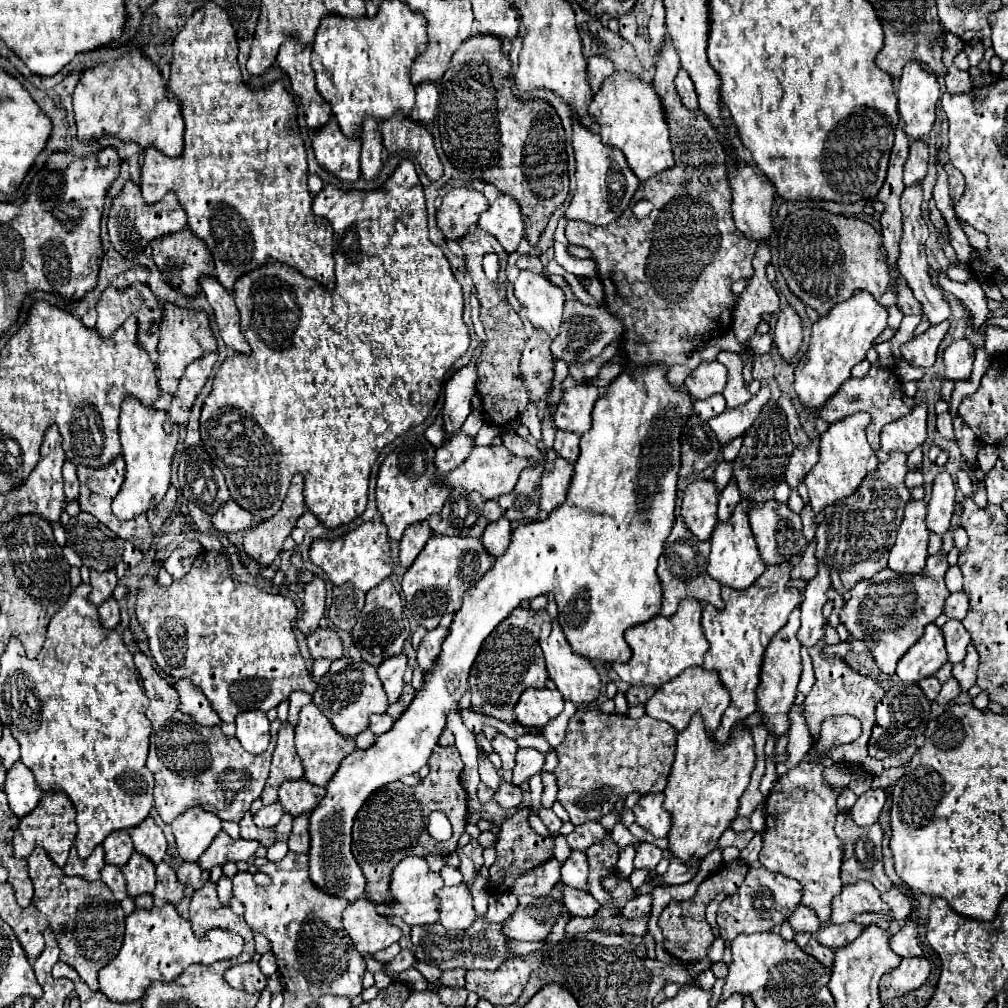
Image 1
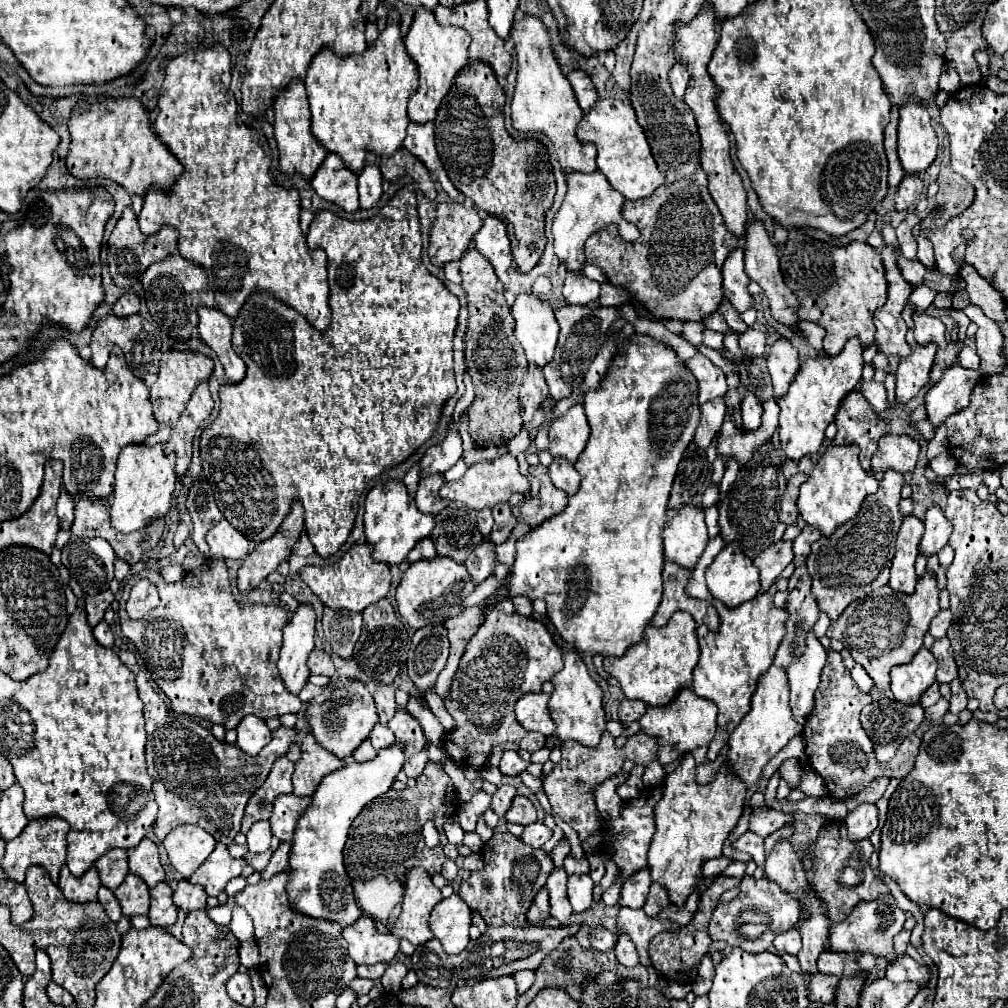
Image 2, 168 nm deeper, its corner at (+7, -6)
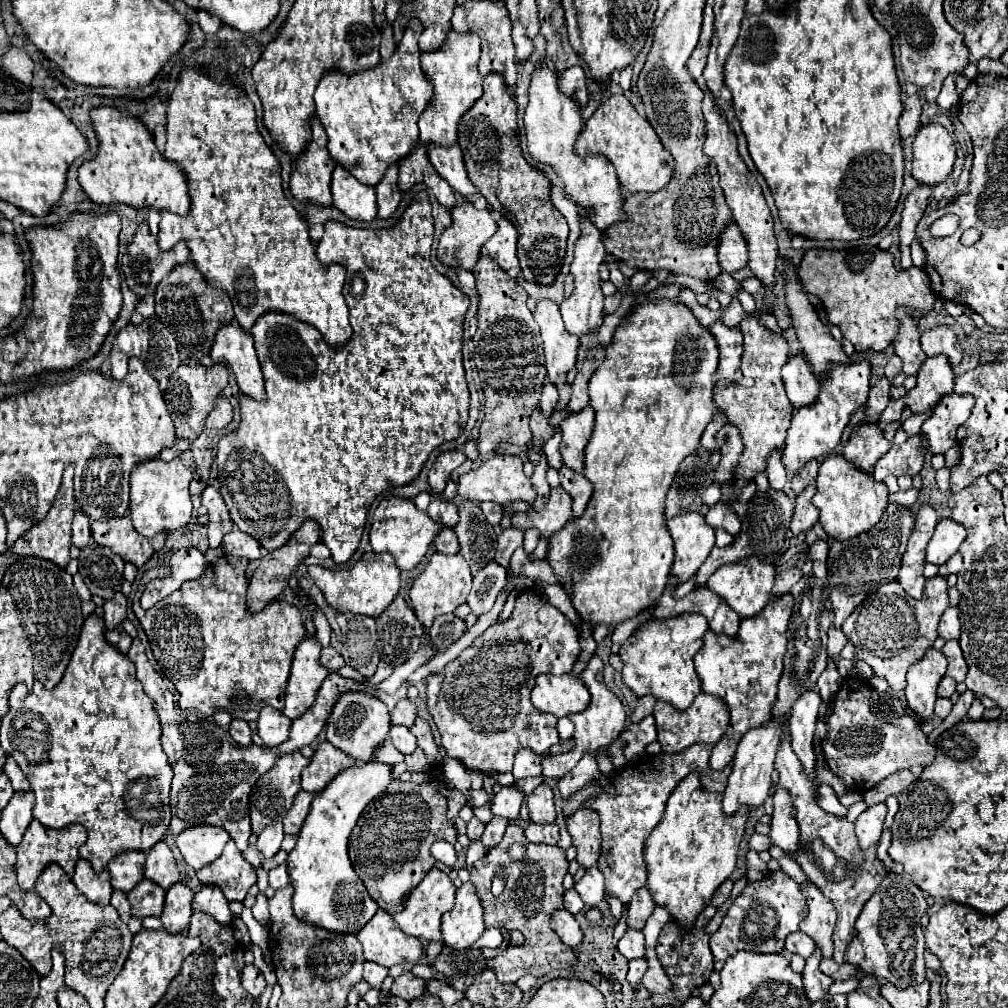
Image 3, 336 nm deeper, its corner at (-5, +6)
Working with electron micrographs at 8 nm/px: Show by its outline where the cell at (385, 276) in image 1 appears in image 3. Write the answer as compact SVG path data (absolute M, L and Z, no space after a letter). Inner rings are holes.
M417 192L413 202L405 208L403 216L397 220L395 226L391 228L353 228L347 226L339 220L329 220L325 224L325 234L317 244L317 258L321 262L337 262L347 268L347 278L345 278L345 300L351 312L351 328L353 336L343 344L343 346L331 346L329 342L325 344L323 336L319 330L307 322L301 322L295 318L295 314L287 312L277 312L269 310L257 318L253 328L249 330L253 340L255 340L255 350L261 362L261 370L265 376L265 400L255 400L247 394L239 394L239 412L241 412L241 422L239 428L231 434L225 434L219 440L217 446L217 470L219 470L219 492L231 512L231 518L235 526L249 536L253 536L261 546L267 550L275 550L289 536L301 526L305 520L313 518L321 526L321 540L325 546L331 550L331 558L339 562L347 562L353 552L357 550L357 544L361 540L365 522L367 522L367 512L371 508L371 502L375 500L377 494L381 494L389 486L401 486L411 482L423 468L427 456L431 454L433 448L439 444L457 438L467 422L469 416L469 390L467 390L467 380L465 380L465 370L463 370L463 320L469 308L469 296L463 294L459 288L453 286L453 282L439 274L435 266L431 264L431 242L433 242L433 216L431 216L431 202L427 192Z

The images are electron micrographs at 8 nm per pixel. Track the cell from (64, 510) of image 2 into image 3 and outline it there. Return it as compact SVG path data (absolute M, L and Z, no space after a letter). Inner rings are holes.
M77 508L75 518L73 518L73 544L75 544L77 548L83 548L83 546L87 544L89 536L91 536L91 532L89 532L89 522L91 522L89 516L87 516L83 510Z

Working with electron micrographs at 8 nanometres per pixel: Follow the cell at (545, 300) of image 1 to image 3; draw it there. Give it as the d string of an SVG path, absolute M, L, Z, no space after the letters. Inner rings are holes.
M539 300L533 316L541 328L547 376L559 388L557 408L567 408L571 392L565 382L565 376L577 362L579 338L565 330L565 324L559 314L559 306L553 300Z

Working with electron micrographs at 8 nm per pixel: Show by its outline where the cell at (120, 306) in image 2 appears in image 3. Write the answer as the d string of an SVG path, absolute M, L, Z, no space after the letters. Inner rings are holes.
M145 296L145 298L141 298L141 300L137 302L137 306L135 306L133 314L131 314L131 322L133 322L133 324L139 324L139 322L143 322L143 320L149 318L149 316L155 316L153 296Z

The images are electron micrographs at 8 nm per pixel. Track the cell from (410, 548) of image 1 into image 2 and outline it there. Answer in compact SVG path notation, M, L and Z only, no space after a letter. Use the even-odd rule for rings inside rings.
M427 538L427 540L419 540L419 542L415 544L415 548L409 552L407 560L409 560L409 562L417 562L417 560L433 560L435 556L437 556L435 544L433 544L431 538Z

